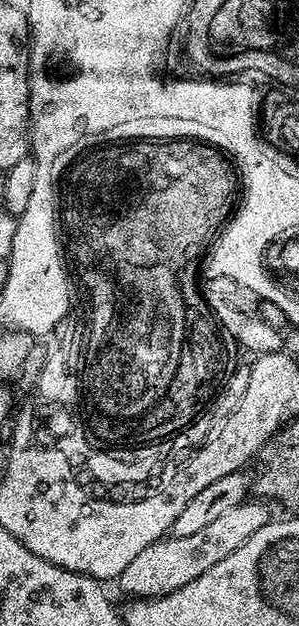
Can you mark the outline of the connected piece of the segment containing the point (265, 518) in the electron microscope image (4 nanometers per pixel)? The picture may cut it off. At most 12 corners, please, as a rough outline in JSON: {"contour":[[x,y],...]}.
{"contour":[[247,501],[190,537],[157,539],[116,580],[155,599],[196,581],[270,522]]}

